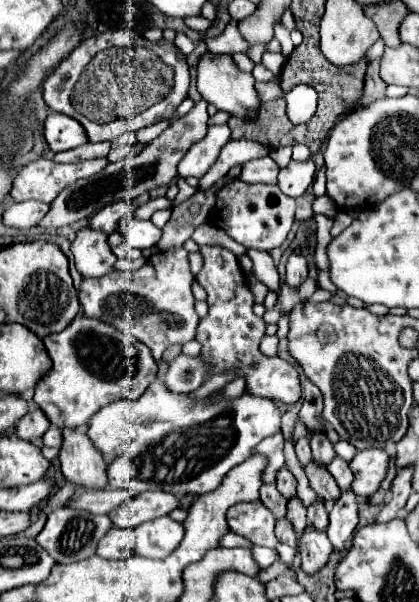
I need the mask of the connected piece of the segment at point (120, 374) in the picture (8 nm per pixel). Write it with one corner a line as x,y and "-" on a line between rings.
78,315
62,333
48,335
44,345
54,365
36,385
34,401
44,409
50,423
60,429
88,423
98,409
112,401
140,399
152,379
156,379
158,363
144,343
84,315

